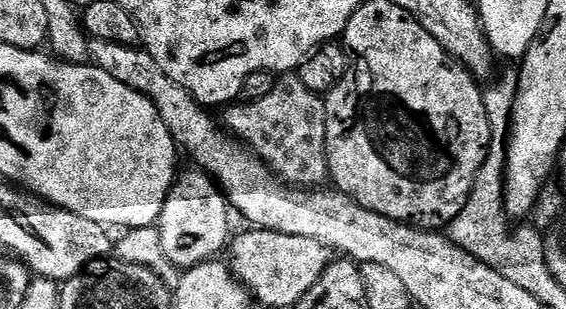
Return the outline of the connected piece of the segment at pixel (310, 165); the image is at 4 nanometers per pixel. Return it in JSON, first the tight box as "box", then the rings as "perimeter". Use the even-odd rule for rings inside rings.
{"box":[226,76,328,187],"perimeter":[[[280,76],[264,97],[243,103],[247,105],[239,104],[232,104],[226,110],[226,128],[252,153],[256,153],[276,177],[295,187],[319,187],[328,180],[325,139],[327,106],[320,94],[301,83],[299,76]]]}

